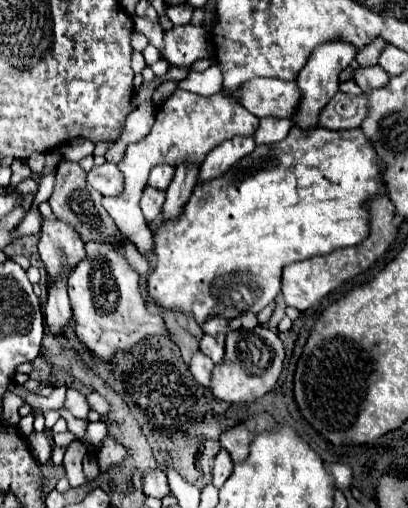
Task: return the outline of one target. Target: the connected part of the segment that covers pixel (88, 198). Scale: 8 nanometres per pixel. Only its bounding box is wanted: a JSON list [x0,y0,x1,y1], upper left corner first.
[49,160,151,276]

